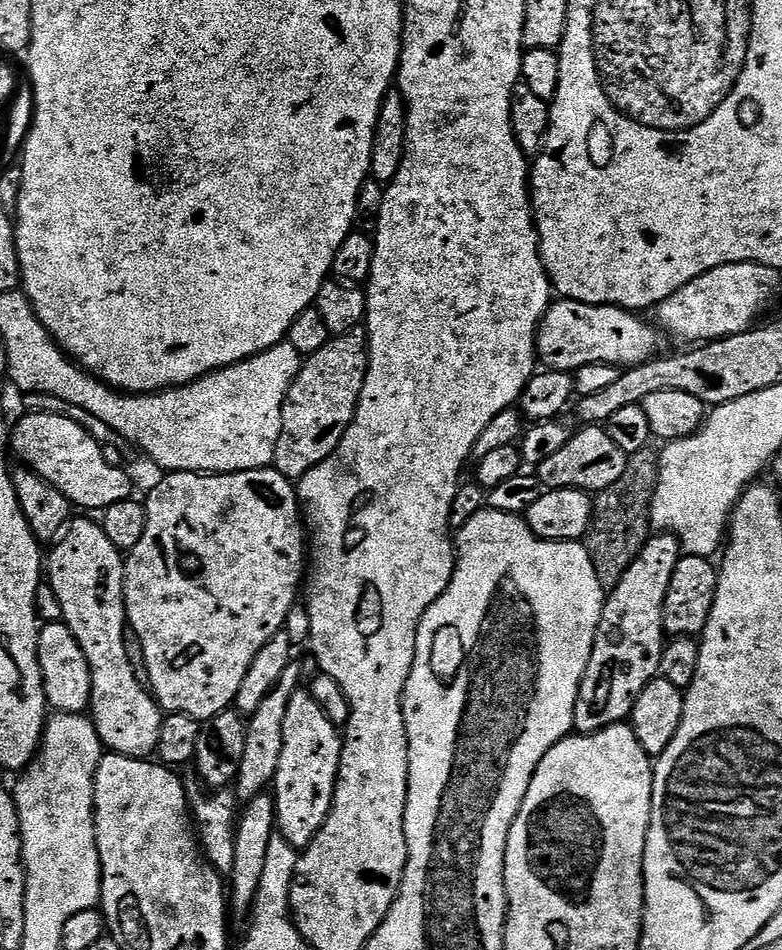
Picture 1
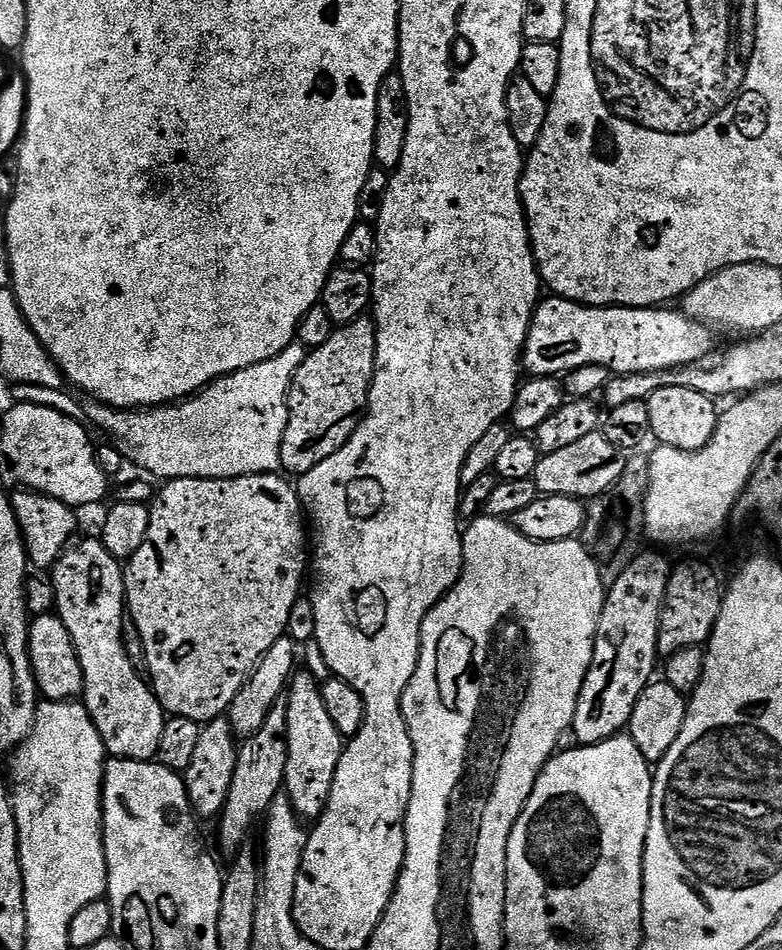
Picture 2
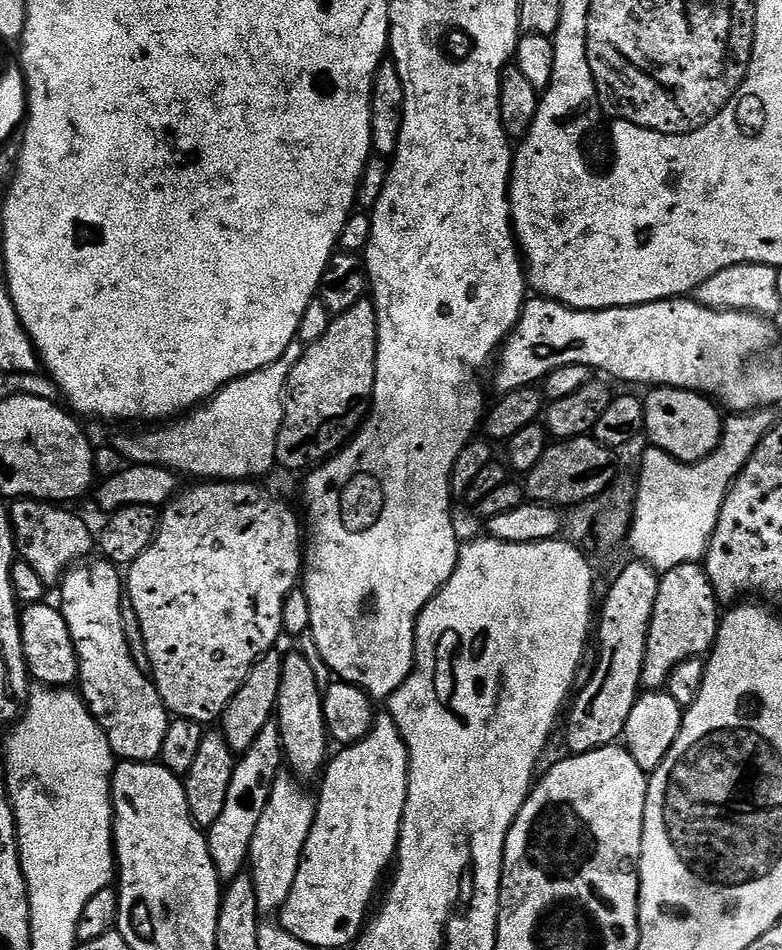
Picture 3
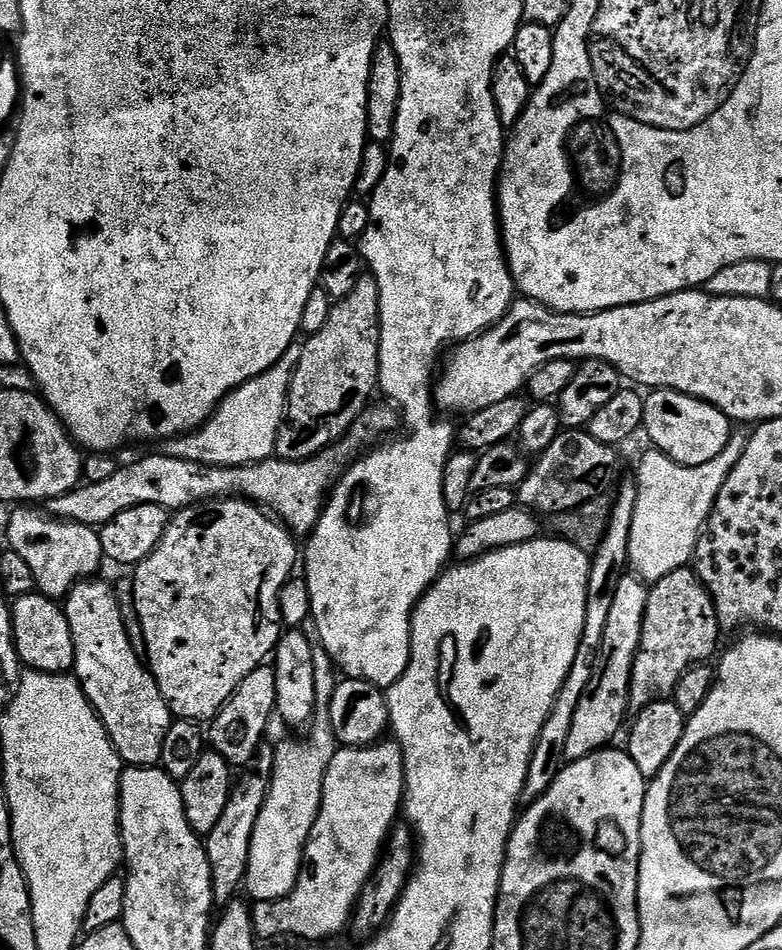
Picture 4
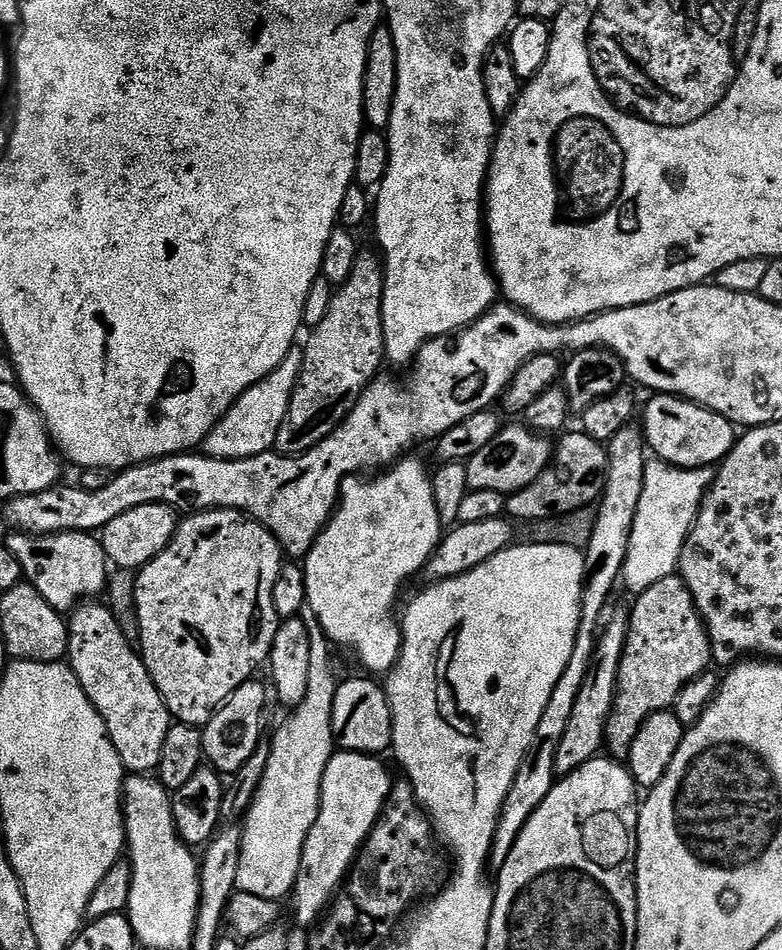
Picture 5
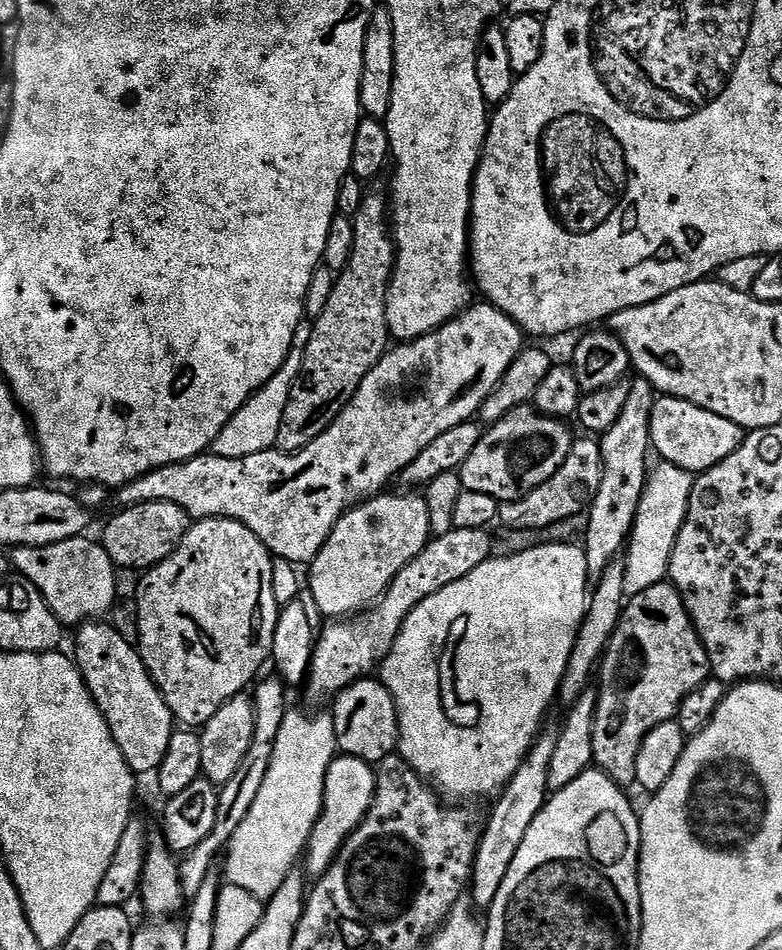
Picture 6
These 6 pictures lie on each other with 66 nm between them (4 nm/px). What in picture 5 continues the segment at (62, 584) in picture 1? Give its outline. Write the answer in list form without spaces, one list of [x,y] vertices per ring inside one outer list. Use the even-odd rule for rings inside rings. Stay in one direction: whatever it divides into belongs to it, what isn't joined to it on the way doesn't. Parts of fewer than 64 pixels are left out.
[[[85,602],[71,613],[68,625],[67,663],[82,690],[98,710],[114,750],[132,774],[152,774],[159,769],[162,746],[174,723],[158,694],[139,651],[122,634],[122,626],[104,602]]]

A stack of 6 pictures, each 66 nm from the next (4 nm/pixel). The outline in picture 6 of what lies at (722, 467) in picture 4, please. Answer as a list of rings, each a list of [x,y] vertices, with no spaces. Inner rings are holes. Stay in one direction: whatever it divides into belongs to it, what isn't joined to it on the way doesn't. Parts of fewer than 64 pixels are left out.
[[[667,462],[657,465],[657,468],[655,465],[649,471],[648,480],[644,484],[636,524],[632,527],[631,537],[626,545],[626,555],[623,557],[628,583],[626,592],[629,597],[636,596],[642,590],[650,590],[650,586],[665,583],[669,579],[670,558],[690,502],[693,473]]]

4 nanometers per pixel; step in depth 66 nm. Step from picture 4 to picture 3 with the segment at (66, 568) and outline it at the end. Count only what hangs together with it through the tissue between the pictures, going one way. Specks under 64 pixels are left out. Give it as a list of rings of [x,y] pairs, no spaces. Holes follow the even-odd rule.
[[[27,498],[17,499],[10,508],[12,533],[16,539],[19,559],[36,571],[45,586],[59,585],[69,568],[91,557],[94,552],[94,532],[88,529],[88,524],[82,517],[75,516],[64,508],[67,507],[56,502]]]

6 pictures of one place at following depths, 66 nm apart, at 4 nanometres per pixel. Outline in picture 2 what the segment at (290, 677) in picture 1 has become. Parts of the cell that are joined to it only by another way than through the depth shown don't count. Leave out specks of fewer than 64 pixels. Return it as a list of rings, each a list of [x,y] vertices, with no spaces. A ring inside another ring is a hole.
[[[277,702],[266,714],[266,720],[252,736],[239,745],[238,766],[234,770],[234,779],[230,782],[230,794],[226,794],[226,806],[220,811],[218,823],[220,829],[216,836],[220,839],[220,848],[227,854],[235,854],[249,843],[248,835],[252,827],[267,813],[276,797],[281,795],[286,774],[286,710],[284,704]]]

